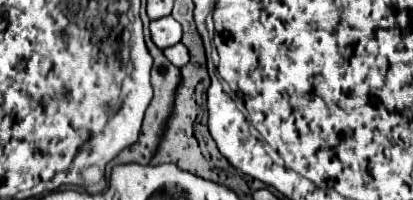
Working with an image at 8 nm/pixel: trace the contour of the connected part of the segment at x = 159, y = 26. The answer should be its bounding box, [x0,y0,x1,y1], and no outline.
[150,16,182,50]

